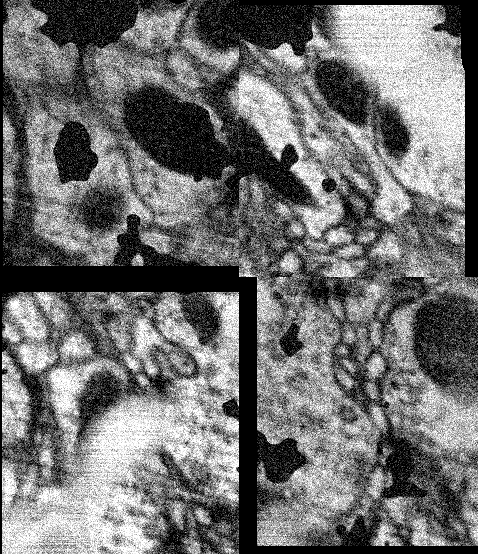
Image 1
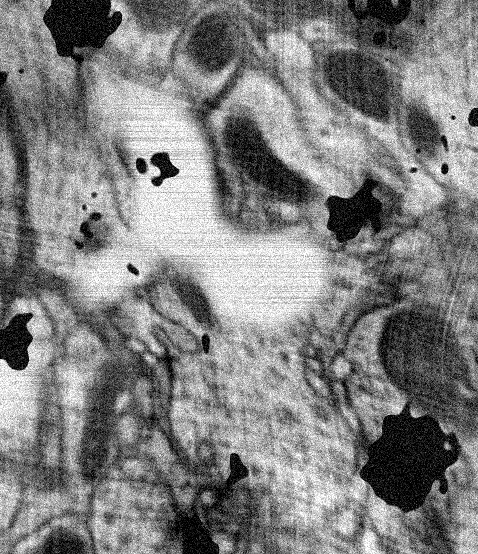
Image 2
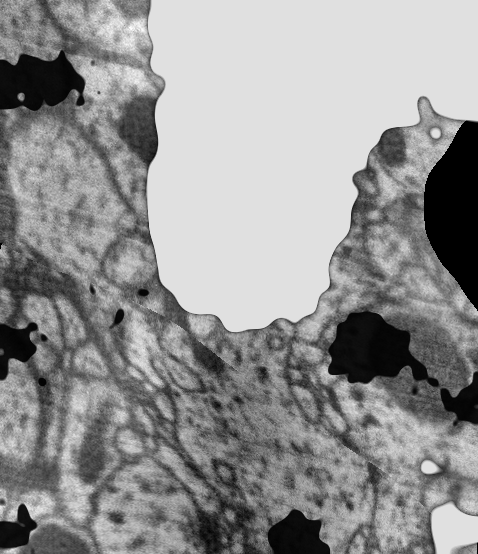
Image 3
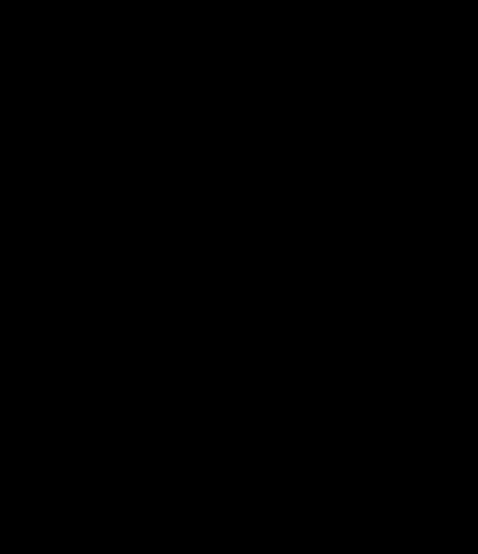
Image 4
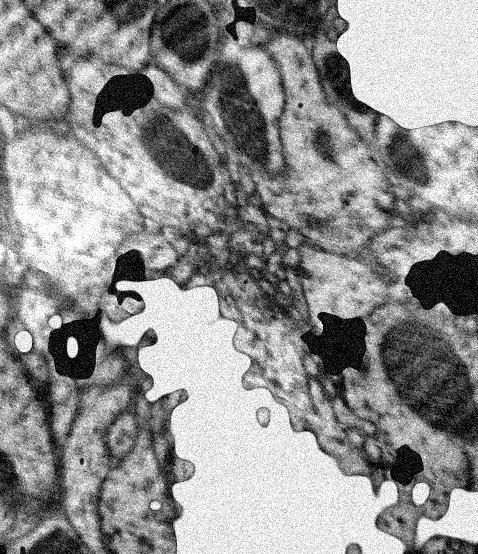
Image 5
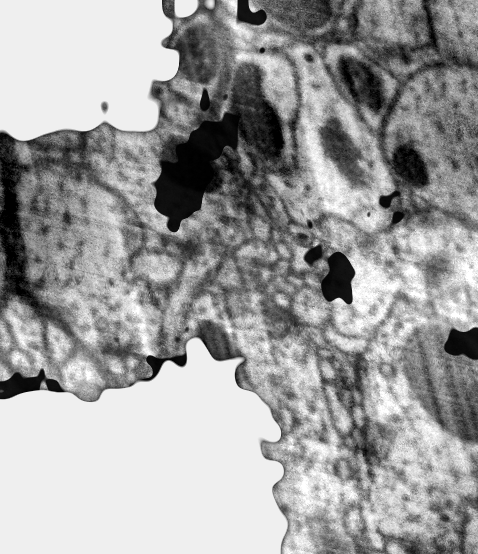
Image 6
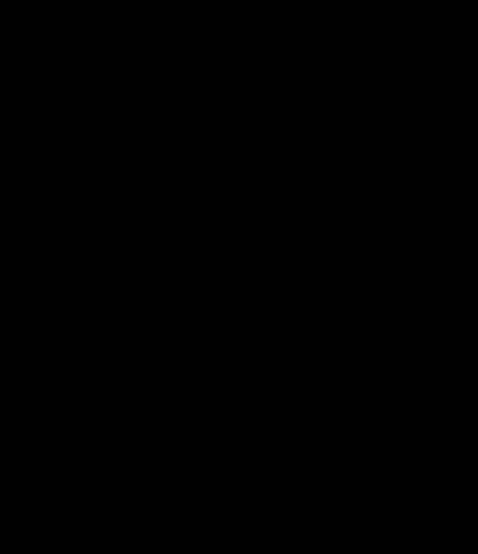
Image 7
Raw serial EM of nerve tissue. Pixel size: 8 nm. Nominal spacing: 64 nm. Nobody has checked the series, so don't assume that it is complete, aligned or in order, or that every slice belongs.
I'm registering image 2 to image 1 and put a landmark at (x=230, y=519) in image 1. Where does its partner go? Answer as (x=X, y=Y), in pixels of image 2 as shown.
(x=235, y=496)

